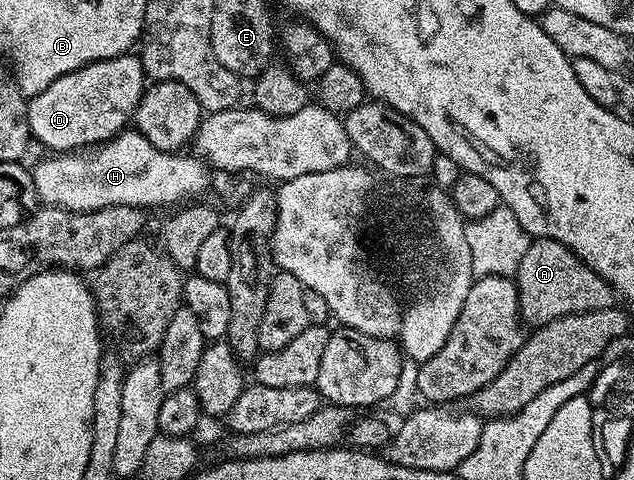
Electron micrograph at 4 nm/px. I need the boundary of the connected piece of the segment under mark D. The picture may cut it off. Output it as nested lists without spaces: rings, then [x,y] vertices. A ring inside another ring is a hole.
[[[125,54],[99,60],[87,64],[84,68],[74,70],[70,74],[62,74],[46,90],[28,100],[28,130],[33,141],[45,144],[56,154],[71,153],[73,150],[84,150],[89,146],[101,145],[105,141],[114,139],[126,125],[135,117],[136,107],[144,97],[146,77],[140,56]]]

